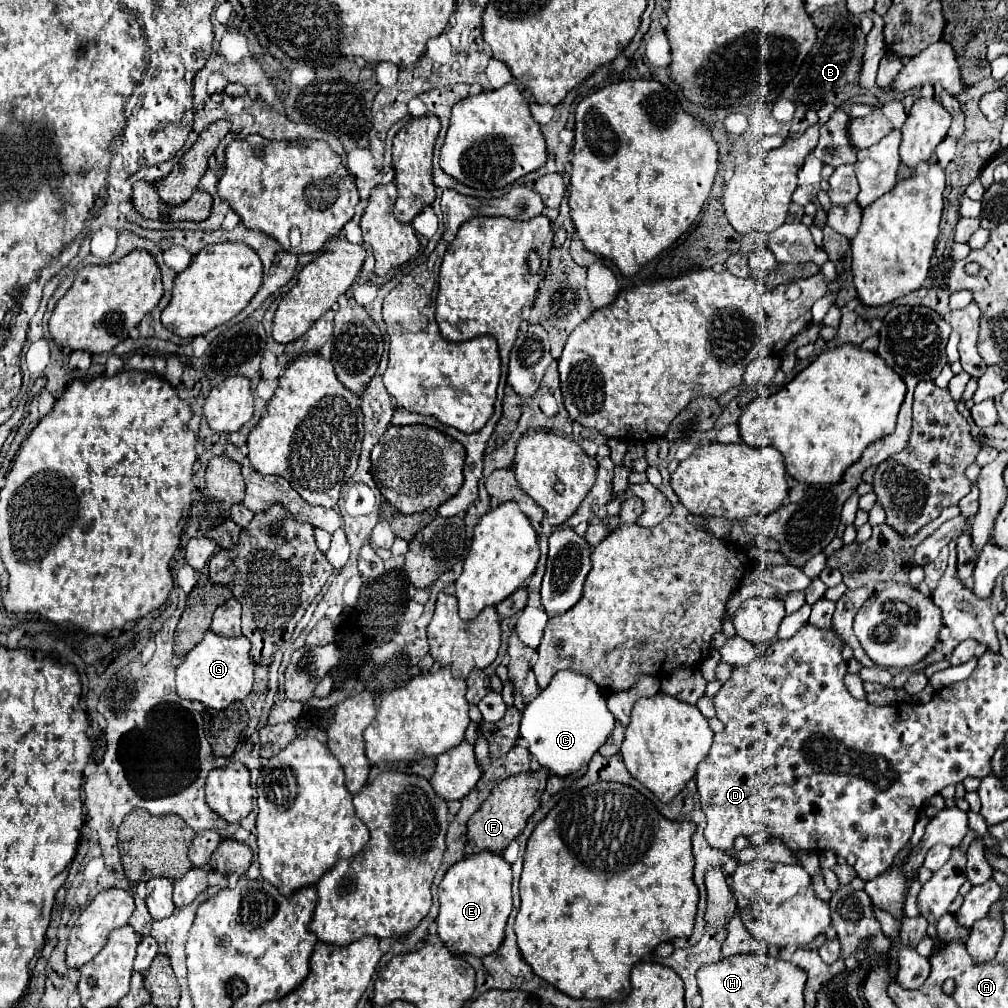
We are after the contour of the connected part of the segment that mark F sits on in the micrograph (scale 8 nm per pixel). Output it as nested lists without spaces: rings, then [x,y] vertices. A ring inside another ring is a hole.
[[[539,769],[539,771],[513,775],[501,783],[497,783],[493,787],[491,795],[481,805],[481,809],[467,823],[467,839],[469,839],[469,845],[473,847],[473,853],[481,853],[481,851],[503,853],[507,849],[507,845],[513,839],[517,839],[517,835],[521,835],[521,831],[527,825],[527,819],[539,809],[547,779],[549,779],[549,771]]]

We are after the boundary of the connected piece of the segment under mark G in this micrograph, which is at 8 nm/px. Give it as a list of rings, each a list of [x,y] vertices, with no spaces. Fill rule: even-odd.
[[[211,631],[177,667],[177,693],[183,699],[199,701],[211,709],[225,709],[233,701],[243,701],[253,687],[253,661],[249,659],[249,641],[245,637],[221,637]]]

